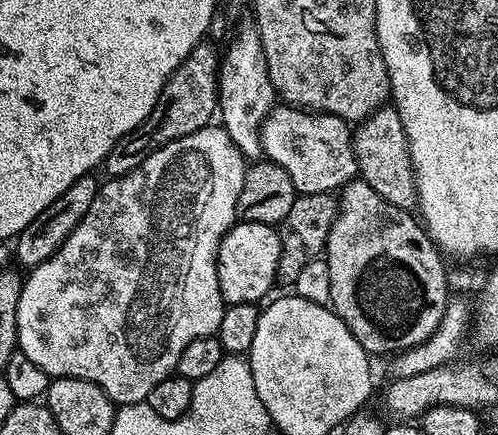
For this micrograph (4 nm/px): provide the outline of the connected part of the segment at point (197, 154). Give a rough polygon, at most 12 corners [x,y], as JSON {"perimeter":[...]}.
{"perimeter":[[222,126],[104,179],[18,351],[144,403],[219,331]]}

